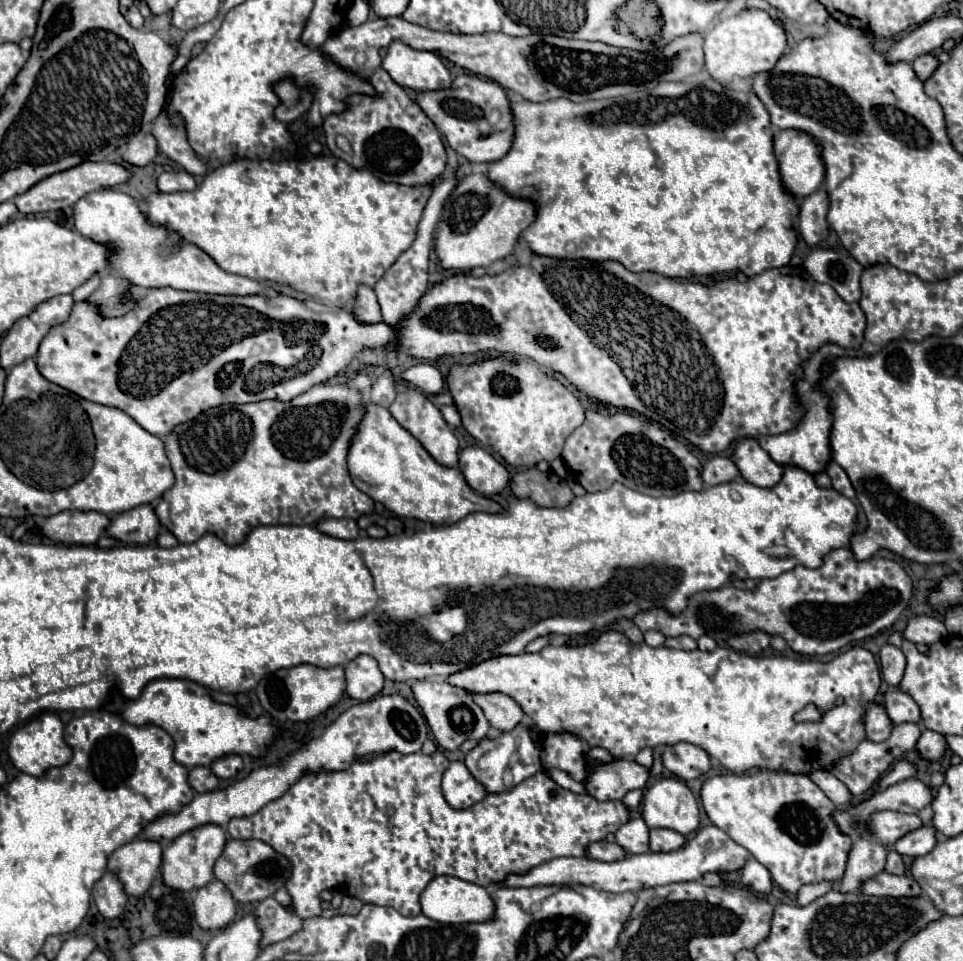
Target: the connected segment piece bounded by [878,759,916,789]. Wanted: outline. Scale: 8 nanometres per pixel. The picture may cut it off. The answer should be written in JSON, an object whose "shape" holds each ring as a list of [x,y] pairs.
{"shape":[[[902,759],[902,761],[898,761],[898,763],[894,765],[894,769],[892,769],[890,773],[886,773],[886,775],[878,781],[878,785],[880,785],[880,789],[886,789],[886,787],[890,787],[890,785],[894,785],[894,783],[898,783],[898,781],[910,779],[910,777],[914,777],[914,775],[916,775],[916,765],[910,763],[910,761],[906,761],[906,759]]]}

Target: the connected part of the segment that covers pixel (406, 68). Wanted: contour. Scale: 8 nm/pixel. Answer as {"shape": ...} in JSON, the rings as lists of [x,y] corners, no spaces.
{"shape":[[[392,41],[388,45],[382,67],[408,91],[436,91],[452,85],[450,73],[436,53],[414,49],[402,41]]]}

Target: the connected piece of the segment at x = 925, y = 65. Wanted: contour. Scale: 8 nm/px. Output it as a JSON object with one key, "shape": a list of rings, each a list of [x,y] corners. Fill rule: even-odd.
{"shape":[[[926,53],[926,55],[916,57],[916,59],[914,59],[914,63],[912,63],[912,67],[914,67],[914,71],[916,71],[918,79],[920,79],[920,81],[926,81],[926,79],[934,73],[934,69],[938,67],[938,59],[936,59],[934,55]]]}

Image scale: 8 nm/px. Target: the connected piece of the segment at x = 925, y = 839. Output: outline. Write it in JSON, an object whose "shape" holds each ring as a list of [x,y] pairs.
{"shape":[[[922,825],[910,833],[906,833],[902,839],[896,841],[894,849],[900,855],[920,857],[930,853],[930,849],[936,845],[936,829],[932,825]]]}

